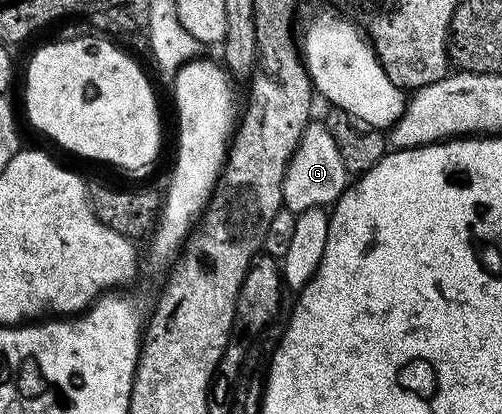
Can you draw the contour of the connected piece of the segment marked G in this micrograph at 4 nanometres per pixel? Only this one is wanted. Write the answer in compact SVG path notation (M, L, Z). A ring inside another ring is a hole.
M309 122L308 128L302 133L284 174L282 197L284 207L289 211L299 213L309 211L312 207L327 208L335 204L341 193L350 186L350 173L346 165L342 165L338 145L334 145L334 137L330 137L330 129L323 122L316 122Z

